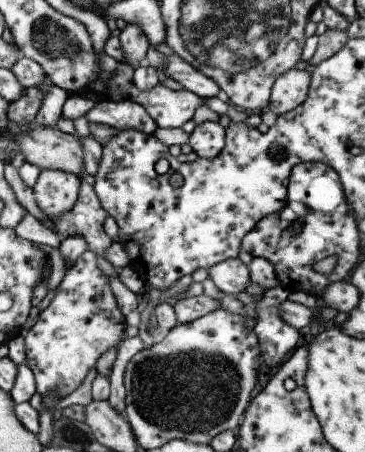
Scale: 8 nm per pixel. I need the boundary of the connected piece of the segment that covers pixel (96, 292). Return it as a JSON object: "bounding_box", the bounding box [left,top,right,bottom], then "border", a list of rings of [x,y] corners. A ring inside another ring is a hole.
{"bounding_box":[25,250,147,423],"border":[[[87,250],[67,270],[48,308],[39,314],[38,320],[27,332],[25,353],[27,365],[35,376],[36,390],[40,396],[58,392],[58,396],[68,396],[84,382],[86,374],[95,366],[98,358],[110,348],[116,348],[116,359],[108,377],[110,394],[108,402],[116,412],[129,423],[125,411],[126,390],[124,386],[125,368],[130,359],[143,348],[147,339],[128,337],[124,339],[127,324],[122,310],[118,308],[118,298],[110,288],[108,276],[98,267],[96,255]]]}

